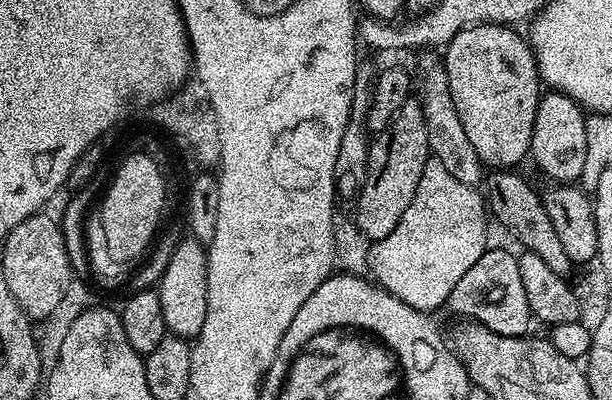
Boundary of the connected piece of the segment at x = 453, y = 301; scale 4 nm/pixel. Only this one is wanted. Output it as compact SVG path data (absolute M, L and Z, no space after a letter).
M490 247L463 274L463 278L452 281L449 292L449 308L457 318L468 318L470 321L487 326L487 330L495 330L495 334L506 334L505 308L513 312L525 308L525 295L523 294L523 282L519 279L519 262L514 253L509 253L505 248Z

